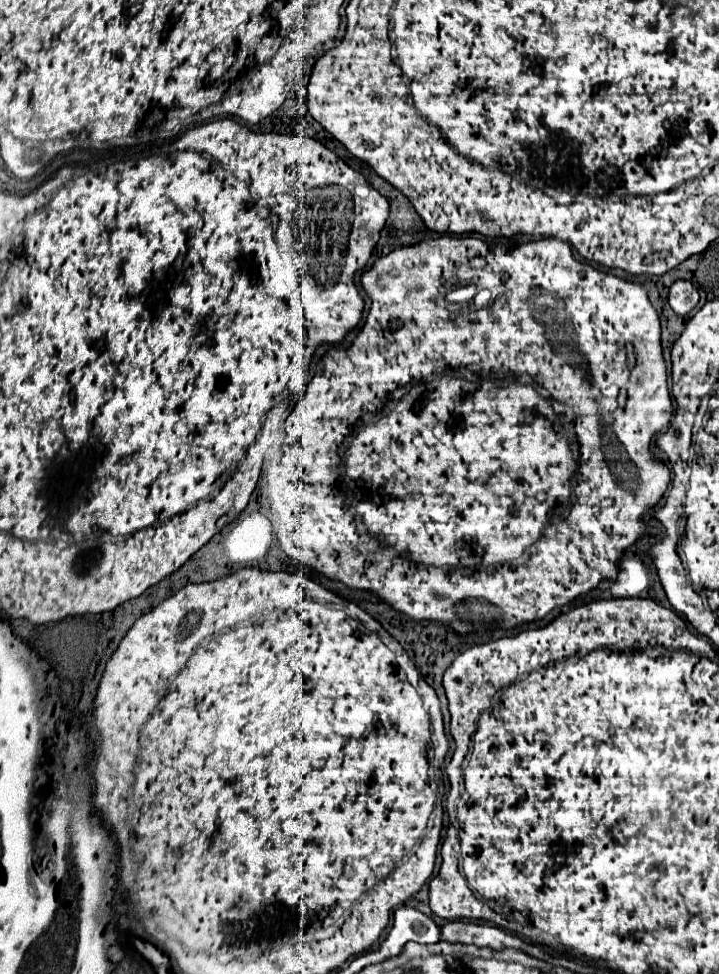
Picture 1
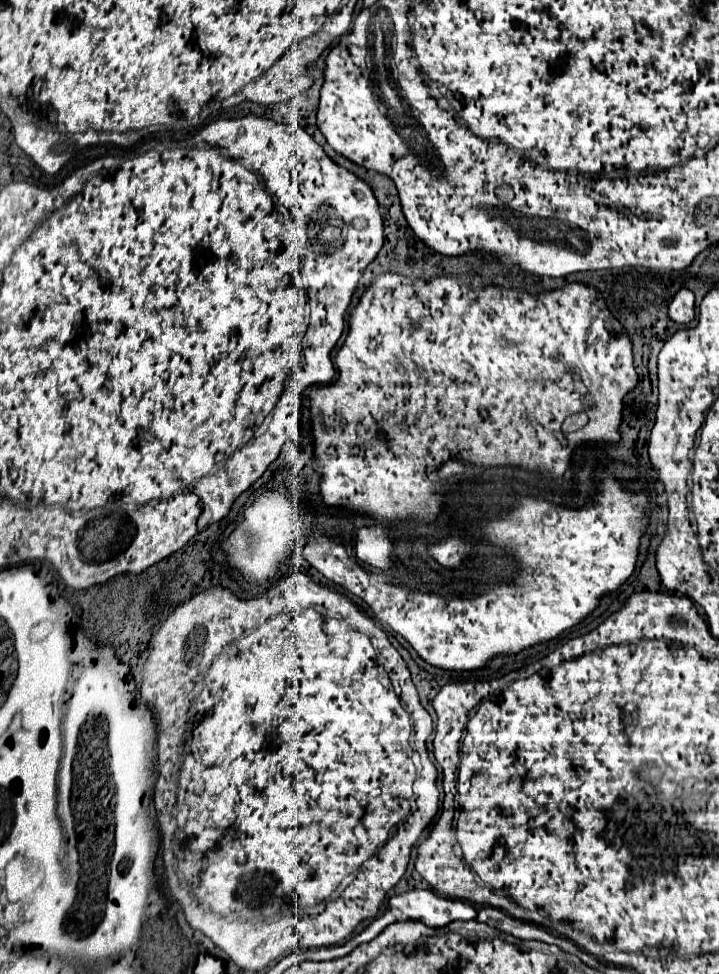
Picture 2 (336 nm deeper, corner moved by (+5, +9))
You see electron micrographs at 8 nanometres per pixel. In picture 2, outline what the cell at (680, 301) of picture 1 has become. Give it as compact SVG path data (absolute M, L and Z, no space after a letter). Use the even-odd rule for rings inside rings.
M681 288L669 304L669 316L677 324L689 324L695 318L695 296L687 288Z

